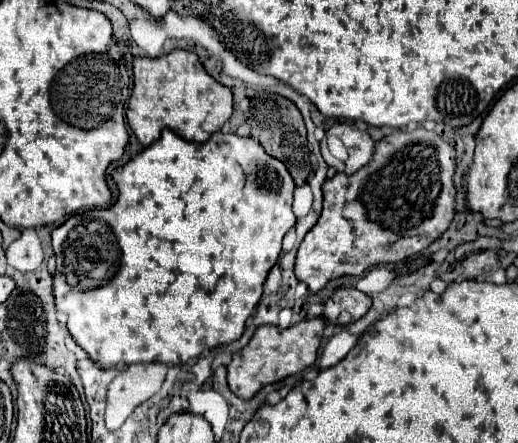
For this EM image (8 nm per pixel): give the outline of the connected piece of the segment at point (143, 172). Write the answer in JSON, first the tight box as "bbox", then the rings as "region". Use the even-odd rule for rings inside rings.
{"bbox":[52,128,296,368],"region":[[[166,128],[166,130],[162,130],[162,136],[156,142],[152,142],[152,146],[148,146],[144,152],[140,152],[128,164],[116,168],[112,172],[112,178],[118,186],[118,200],[114,202],[114,206],[104,208],[104,210],[86,210],[86,212],[74,214],[62,226],[54,228],[54,232],[52,232],[52,246],[54,246],[54,254],[56,254],[56,272],[54,272],[56,308],[68,316],[68,332],[76,340],[76,344],[90,356],[92,362],[100,364],[102,368],[116,368],[120,362],[124,362],[124,364],[162,362],[162,364],[170,364],[170,366],[186,364],[190,360],[196,360],[204,350],[212,350],[216,346],[224,346],[224,344],[238,340],[244,332],[246,320],[252,316],[256,304],[260,302],[262,284],[264,284],[270,268],[278,262],[278,256],[282,250],[282,238],[296,222],[296,216],[292,212],[292,192],[294,192],[296,184],[294,184],[290,172],[286,170],[286,166],[280,160],[276,160],[274,156],[270,156],[252,138],[216,132],[214,136],[210,136],[210,140],[196,144],[196,142],[184,140],[182,136],[178,136],[176,132]],[[264,164],[270,166],[280,176],[278,188],[260,188],[258,186],[256,170],[262,168]],[[94,236],[100,236],[100,240],[104,240],[106,260],[102,260],[104,252],[96,248]],[[94,250],[98,252],[100,260],[94,260],[94,264],[92,264],[92,260],[88,260],[88,262],[84,260],[82,264],[80,262],[76,264],[78,258],[94,254]]]}

